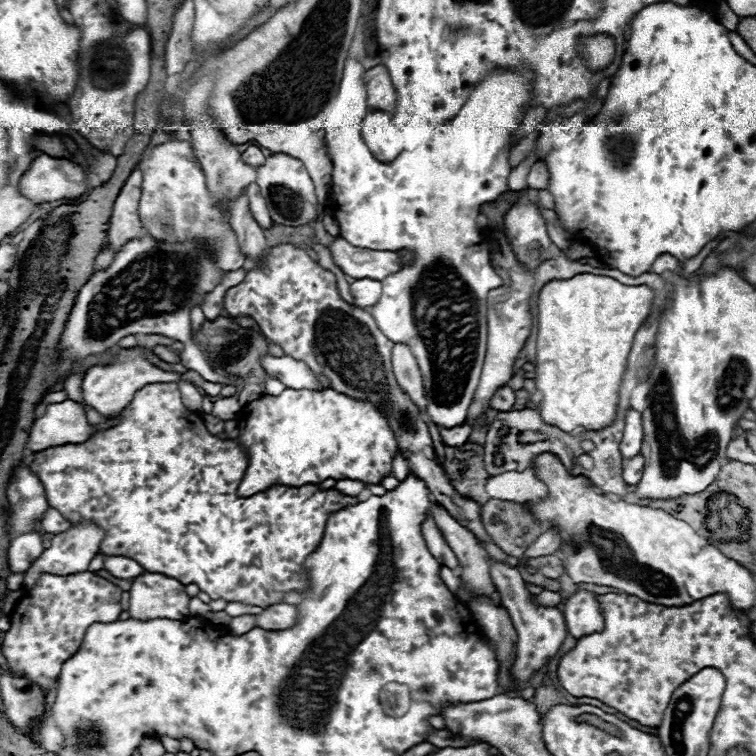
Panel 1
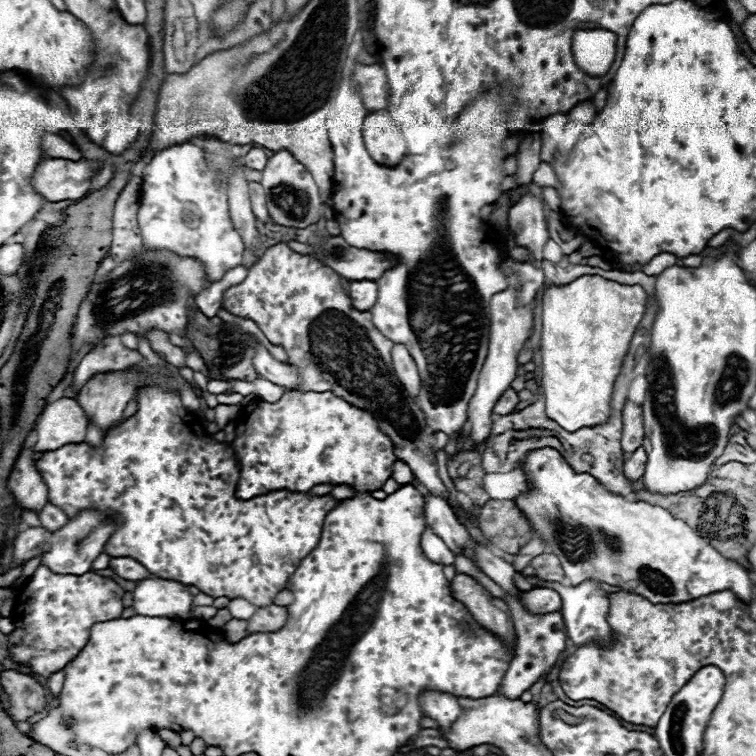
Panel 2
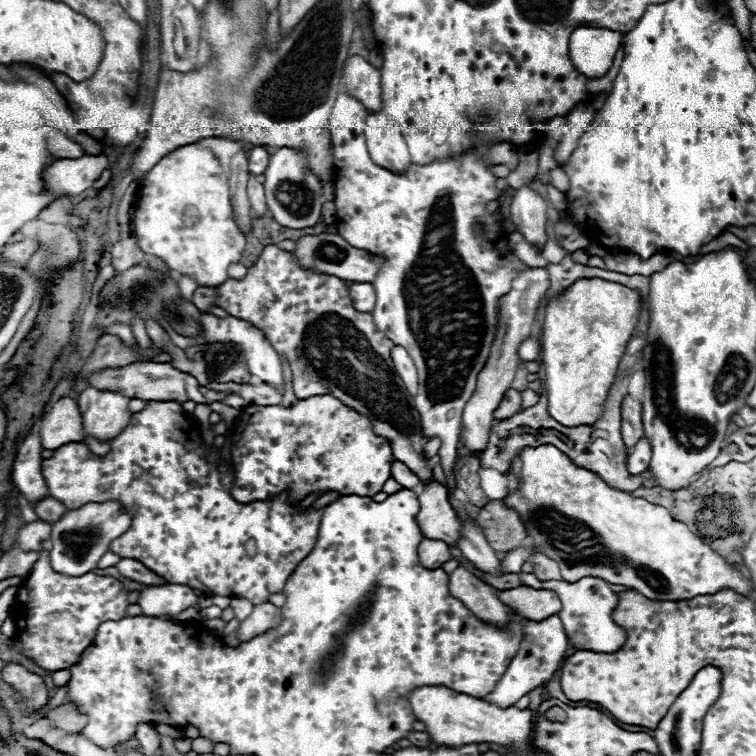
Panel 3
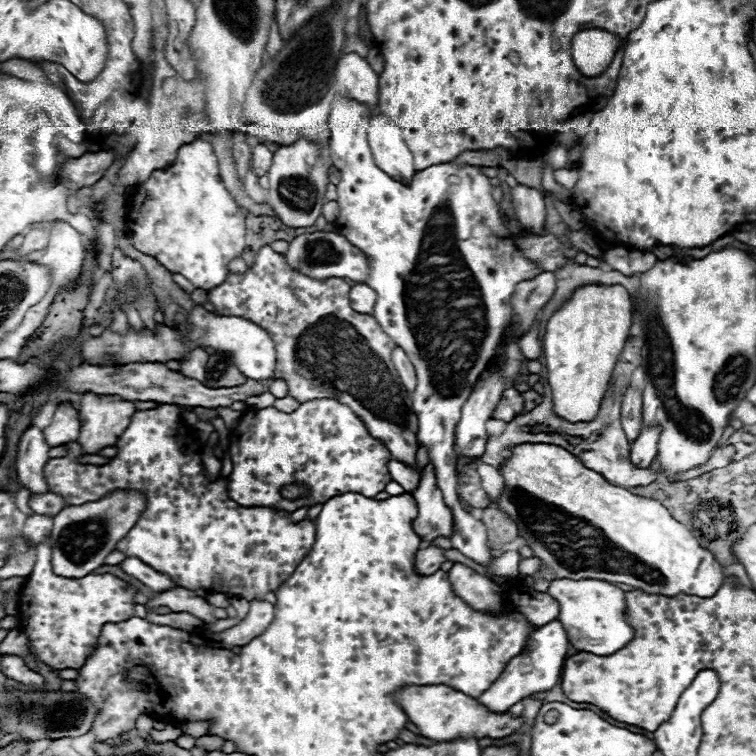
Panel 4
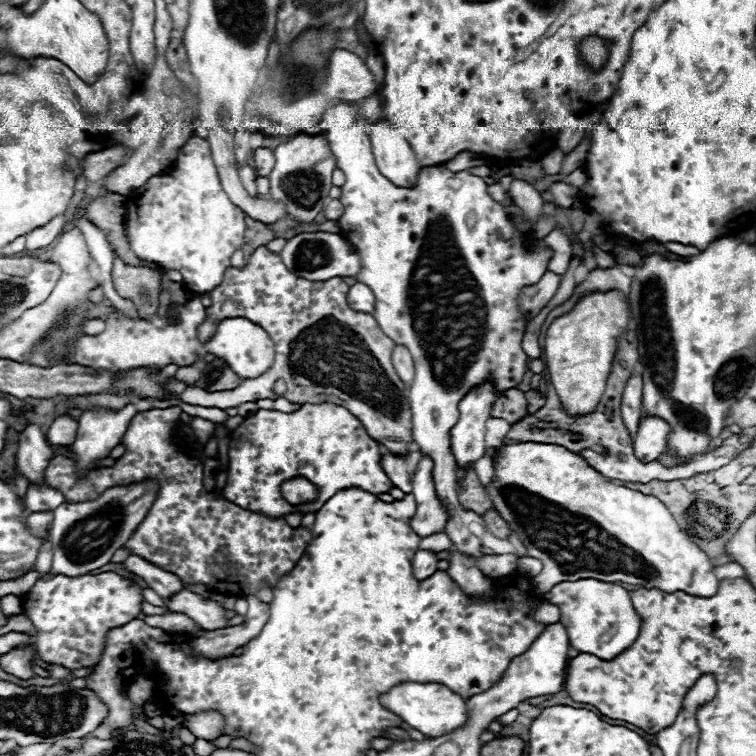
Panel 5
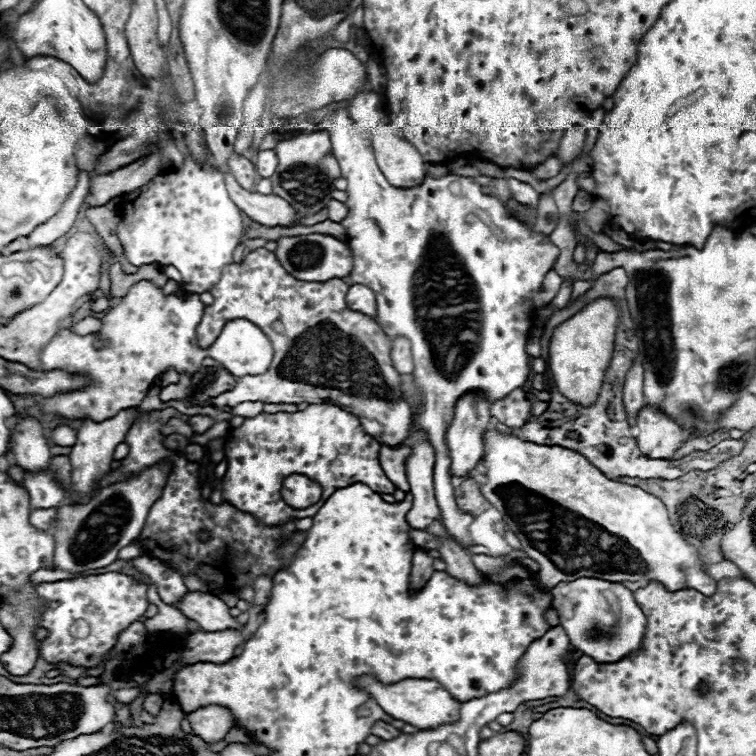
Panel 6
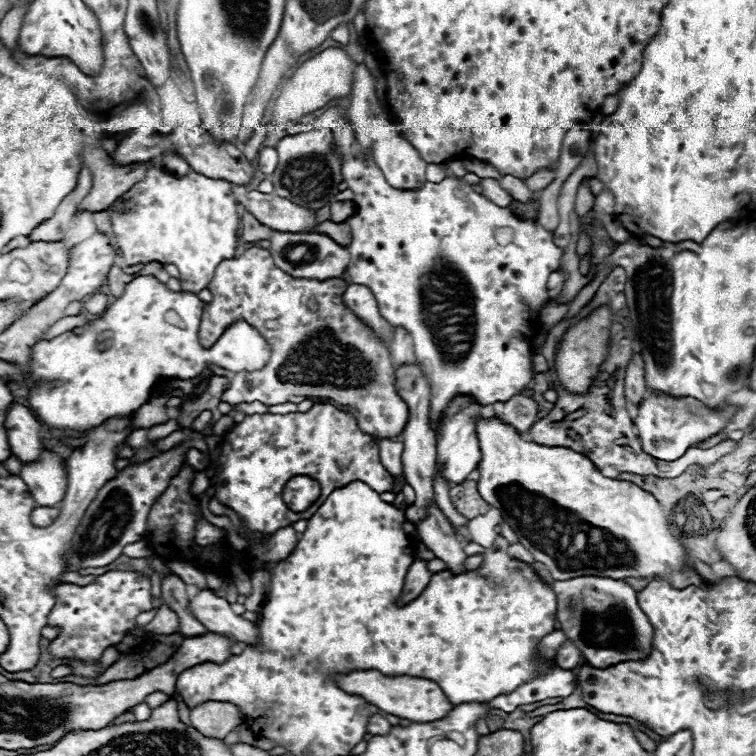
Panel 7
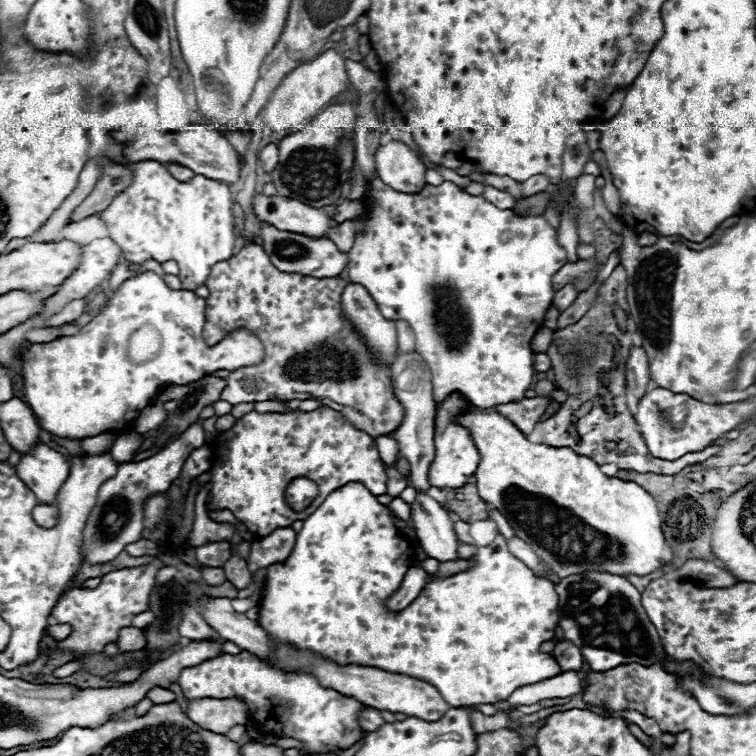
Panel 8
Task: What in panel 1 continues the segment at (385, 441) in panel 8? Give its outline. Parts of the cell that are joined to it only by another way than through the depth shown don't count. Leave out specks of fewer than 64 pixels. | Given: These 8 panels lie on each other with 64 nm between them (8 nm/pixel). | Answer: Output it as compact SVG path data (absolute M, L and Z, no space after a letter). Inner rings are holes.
M397 451L397 453L394 456L394 460L392 460L392 476L394 478L398 478L400 482L410 474L410 466L408 464L408 460L400 454L400 451Z

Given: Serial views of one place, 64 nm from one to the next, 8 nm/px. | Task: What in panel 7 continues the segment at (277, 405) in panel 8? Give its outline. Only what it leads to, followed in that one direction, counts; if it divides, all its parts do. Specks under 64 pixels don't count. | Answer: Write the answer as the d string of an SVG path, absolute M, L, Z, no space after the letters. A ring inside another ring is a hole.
M250 402L250 404L242 404L242 406L234 406L232 411L228 414L234 416L237 412L244 412L244 414L266 414L270 406L260 404L260 402Z

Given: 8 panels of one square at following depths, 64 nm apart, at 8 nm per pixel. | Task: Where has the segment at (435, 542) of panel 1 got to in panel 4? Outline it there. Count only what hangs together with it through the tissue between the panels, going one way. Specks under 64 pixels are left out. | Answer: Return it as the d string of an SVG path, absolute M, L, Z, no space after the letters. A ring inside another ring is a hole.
M426 546L426 548L420 548L418 554L416 554L416 570L418 574L422 576L428 576L428 574L434 574L436 570L440 570L440 564L446 560L442 556L442 548L436 548L436 546Z

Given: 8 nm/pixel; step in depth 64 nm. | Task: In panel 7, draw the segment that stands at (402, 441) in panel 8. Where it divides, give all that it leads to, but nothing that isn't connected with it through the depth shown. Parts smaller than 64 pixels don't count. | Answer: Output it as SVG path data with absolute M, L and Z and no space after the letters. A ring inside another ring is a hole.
M416 362L412 366L396 366L396 390L398 390L398 396L408 406L408 422L402 434L398 436L398 440L404 444L404 452L402 452L404 478L416 492L416 502L408 506L406 520L418 522L426 516L426 506L432 500L432 480L434 480L434 464L436 464L436 434L430 424L428 380L424 380L424 374L420 372L420 366Z

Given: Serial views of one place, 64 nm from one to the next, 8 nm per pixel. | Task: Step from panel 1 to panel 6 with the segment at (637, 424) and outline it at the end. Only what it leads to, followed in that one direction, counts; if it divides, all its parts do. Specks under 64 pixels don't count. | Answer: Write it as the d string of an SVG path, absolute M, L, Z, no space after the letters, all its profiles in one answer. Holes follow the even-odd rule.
M634 362L628 370L624 382L624 408L628 416L636 416L640 408L644 408L644 368L640 362Z

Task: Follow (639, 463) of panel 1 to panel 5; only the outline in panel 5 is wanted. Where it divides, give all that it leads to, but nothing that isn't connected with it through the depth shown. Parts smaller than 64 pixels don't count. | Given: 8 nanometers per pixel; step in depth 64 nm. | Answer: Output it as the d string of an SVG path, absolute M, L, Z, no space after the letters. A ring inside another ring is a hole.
M644 416L634 438L634 452L642 462L658 460L668 448L670 426L658 416Z

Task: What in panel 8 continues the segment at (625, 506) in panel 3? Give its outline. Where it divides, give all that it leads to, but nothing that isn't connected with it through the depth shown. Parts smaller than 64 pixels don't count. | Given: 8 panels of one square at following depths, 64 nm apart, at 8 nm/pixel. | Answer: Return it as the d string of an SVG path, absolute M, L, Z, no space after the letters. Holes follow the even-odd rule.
M470 408L456 414L456 422L470 430L470 436L480 452L480 464L474 472L478 492L484 494L488 504L506 516L518 538L528 542L542 560L550 562L560 578L590 570L604 570L620 576L646 576L672 560L672 550L660 530L660 512L656 502L638 484L602 474L598 464L570 448L532 444L508 418L498 412L480 412Z

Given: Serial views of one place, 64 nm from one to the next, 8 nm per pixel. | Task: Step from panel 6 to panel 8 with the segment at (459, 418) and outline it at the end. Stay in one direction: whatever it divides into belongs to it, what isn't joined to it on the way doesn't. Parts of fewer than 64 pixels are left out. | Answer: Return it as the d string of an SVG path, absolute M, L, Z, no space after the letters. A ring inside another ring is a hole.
M450 392L440 404L438 404L438 412L436 412L436 432L434 432L434 462L432 462L432 468L430 468L430 474L428 474L428 480L434 488L462 488L468 478L476 472L476 466L480 462L480 454L470 438L470 432L462 426L458 426L454 420L454 416L458 412L464 412L470 408L470 402L458 394L458 392Z

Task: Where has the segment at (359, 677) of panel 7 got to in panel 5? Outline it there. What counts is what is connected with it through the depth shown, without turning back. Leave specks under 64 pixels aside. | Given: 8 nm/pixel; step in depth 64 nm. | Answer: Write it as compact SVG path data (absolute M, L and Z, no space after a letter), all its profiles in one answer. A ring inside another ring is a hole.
M402 682L390 688L386 694L380 694L380 702L424 736L442 736L466 722L466 700L438 682Z

